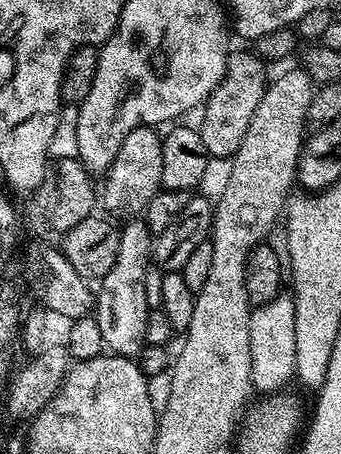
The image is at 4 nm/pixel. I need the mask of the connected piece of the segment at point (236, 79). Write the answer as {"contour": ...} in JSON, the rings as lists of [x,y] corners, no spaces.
{"contour":[[[231,52],[220,83],[200,109],[202,125],[197,126],[197,131],[204,139],[204,147],[210,157],[231,158],[240,147],[240,143],[244,143],[248,123],[252,123],[256,107],[260,107],[260,99],[264,99],[264,91],[268,84],[265,68],[267,69],[267,66],[253,52]]]}

